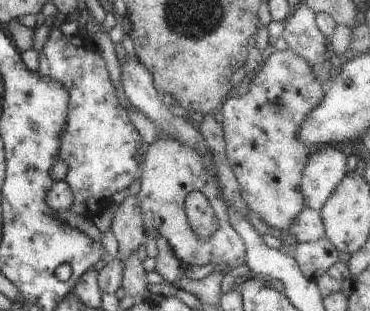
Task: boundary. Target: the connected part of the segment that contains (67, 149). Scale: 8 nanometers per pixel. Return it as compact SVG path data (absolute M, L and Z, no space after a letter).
M56 19L43 49L39 54L39 70L37 74L43 78L57 80L69 94L67 104L67 126L63 128L63 138L59 138L59 160L63 160L67 168L65 182L73 192L73 214L81 214L88 219L100 216L112 204L111 196L115 192L123 192L135 181L135 172L141 165L138 144L145 144L135 126L131 124L126 109L117 100L117 94L109 77L105 61L99 51L84 35L66 36L59 29L60 19Z

